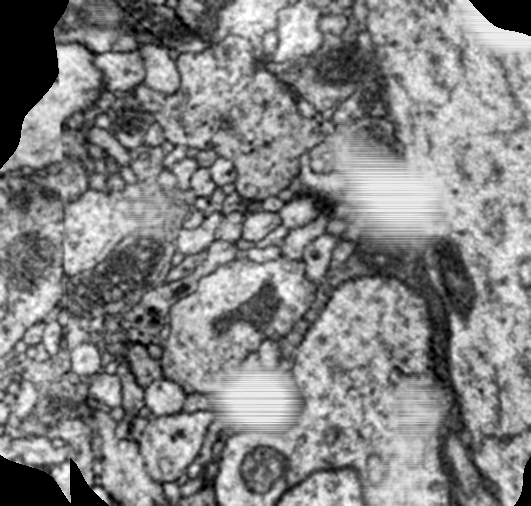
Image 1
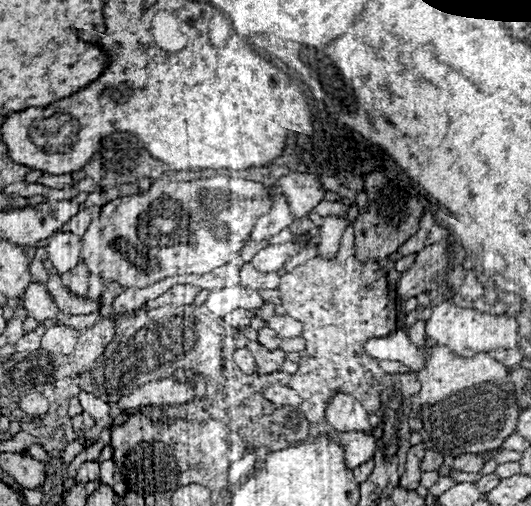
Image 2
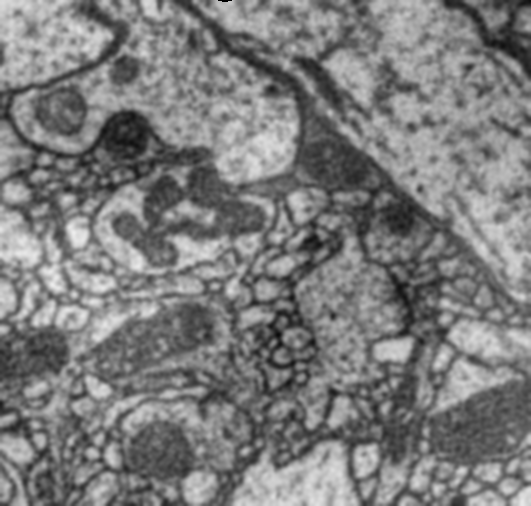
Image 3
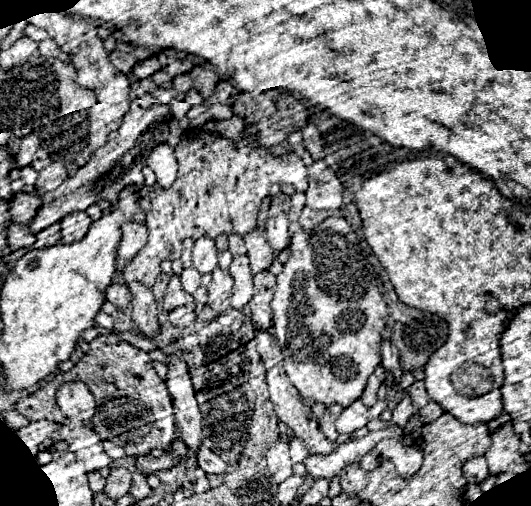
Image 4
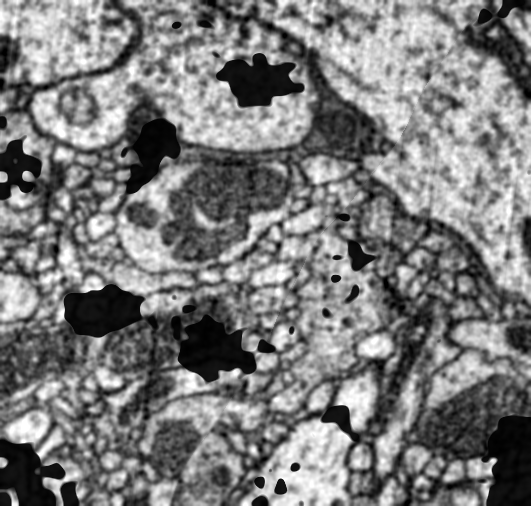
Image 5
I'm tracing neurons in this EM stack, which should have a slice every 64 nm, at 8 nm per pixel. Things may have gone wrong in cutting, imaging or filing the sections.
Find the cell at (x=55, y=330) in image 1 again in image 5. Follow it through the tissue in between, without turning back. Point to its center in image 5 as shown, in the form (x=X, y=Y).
(x=108, y=381)

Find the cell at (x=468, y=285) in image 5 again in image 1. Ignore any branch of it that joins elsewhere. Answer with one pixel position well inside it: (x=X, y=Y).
(x=335, y=24)

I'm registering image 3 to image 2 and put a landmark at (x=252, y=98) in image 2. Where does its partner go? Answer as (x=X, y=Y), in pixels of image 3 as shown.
(x=242, y=106)

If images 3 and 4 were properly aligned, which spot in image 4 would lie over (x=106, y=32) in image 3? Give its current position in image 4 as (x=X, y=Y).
(x=529, y=319)

